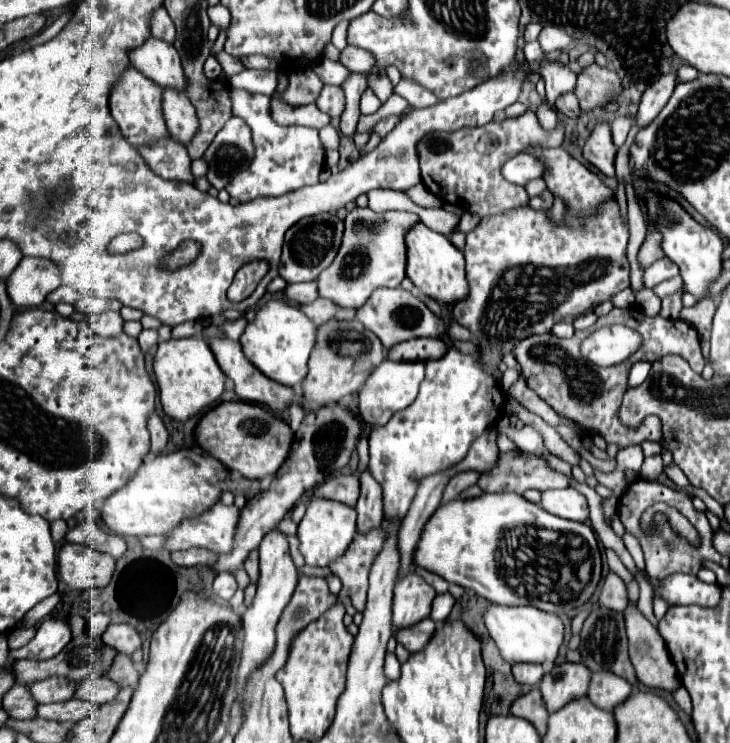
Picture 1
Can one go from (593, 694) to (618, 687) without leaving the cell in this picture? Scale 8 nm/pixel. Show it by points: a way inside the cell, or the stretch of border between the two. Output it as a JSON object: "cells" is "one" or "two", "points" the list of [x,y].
{"cells":"one","points":[[604,688]]}

